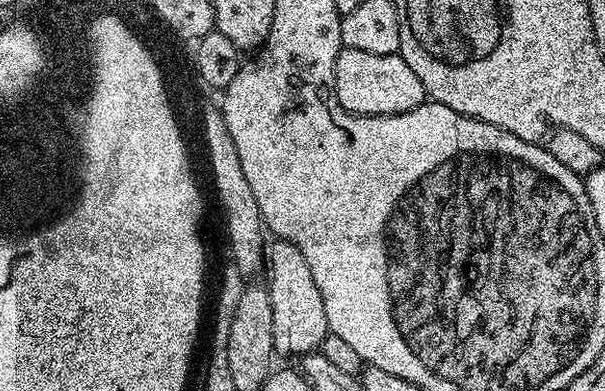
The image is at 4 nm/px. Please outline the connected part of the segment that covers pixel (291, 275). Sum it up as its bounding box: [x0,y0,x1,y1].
[265,240,330,355]

